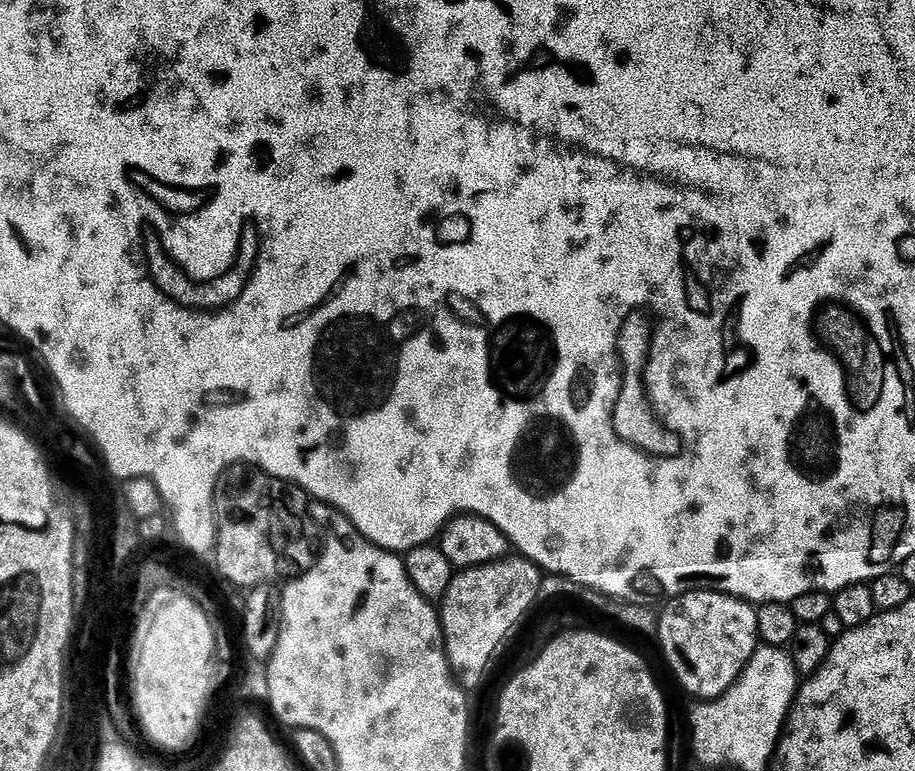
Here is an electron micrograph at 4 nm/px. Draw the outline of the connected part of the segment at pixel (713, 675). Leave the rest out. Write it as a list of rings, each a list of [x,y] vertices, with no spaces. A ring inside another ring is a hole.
[[[719,590],[711,591],[677,595],[658,616],[660,648],[673,678],[703,702],[719,699],[739,678],[758,647],[757,609]]]

